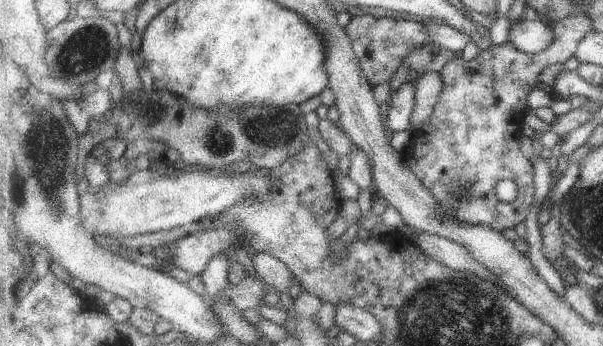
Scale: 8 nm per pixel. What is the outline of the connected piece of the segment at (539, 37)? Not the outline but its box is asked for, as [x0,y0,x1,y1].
[508,17,557,54]

